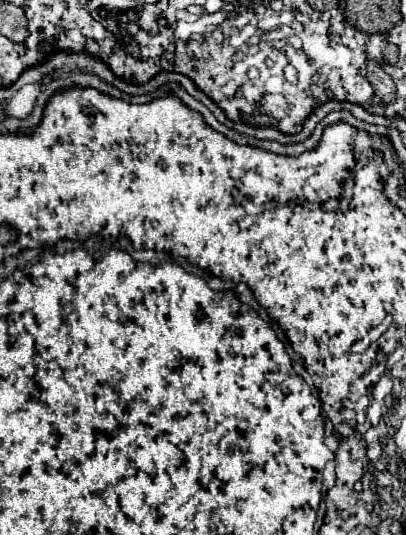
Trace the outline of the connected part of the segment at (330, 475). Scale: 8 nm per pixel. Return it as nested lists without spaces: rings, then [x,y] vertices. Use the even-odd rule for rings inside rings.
[[[329,461],[322,473],[322,491],[331,489],[336,482],[335,462]]]

